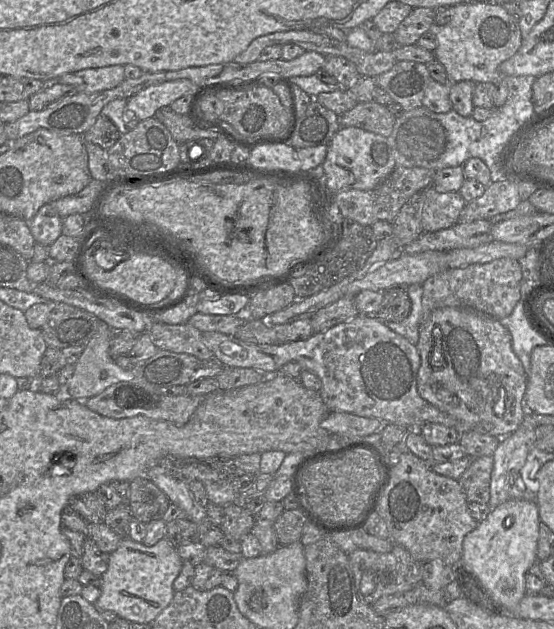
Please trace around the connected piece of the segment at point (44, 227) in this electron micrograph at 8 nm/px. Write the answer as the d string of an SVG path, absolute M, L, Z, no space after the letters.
M47 203L26 222L36 243L51 246L62 234L62 221L52 204Z

